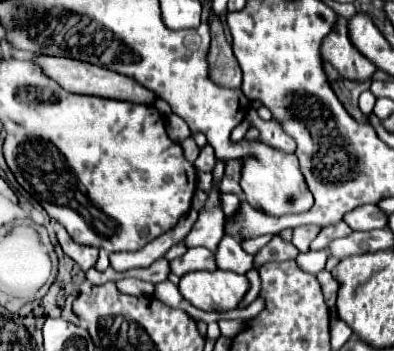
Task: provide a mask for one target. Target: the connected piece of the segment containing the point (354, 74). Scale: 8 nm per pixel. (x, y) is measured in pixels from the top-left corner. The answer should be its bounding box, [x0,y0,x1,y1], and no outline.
[321,17,377,83]

